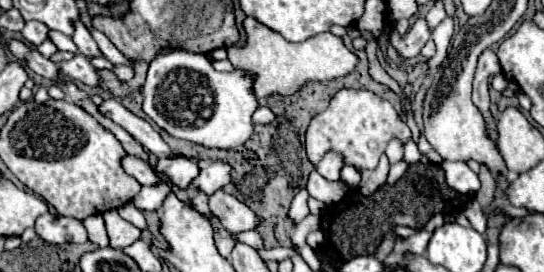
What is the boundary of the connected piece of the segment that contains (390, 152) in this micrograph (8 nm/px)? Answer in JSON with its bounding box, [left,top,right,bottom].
[386,138,404,164]

